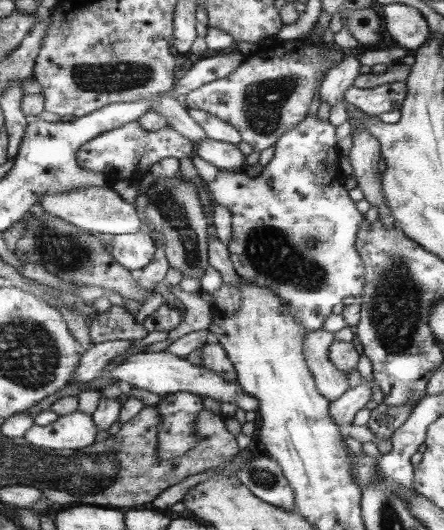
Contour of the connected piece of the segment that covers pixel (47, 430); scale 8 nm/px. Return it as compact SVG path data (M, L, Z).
M75 412L59 416L49 425L32 424L24 433L29 443L52 450L78 450L95 443L98 429L93 423L92 415Z

